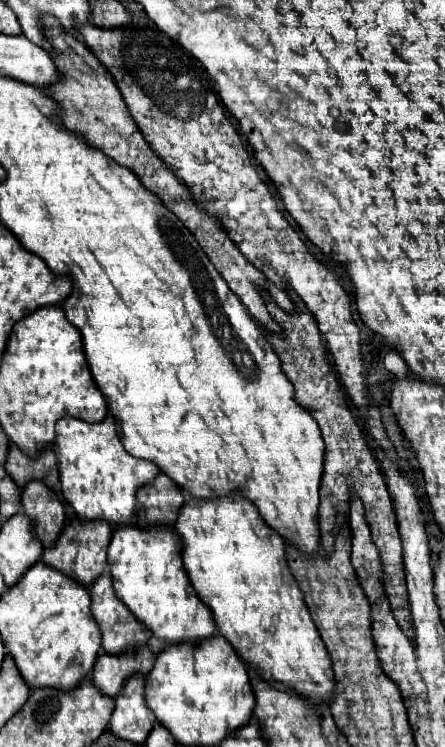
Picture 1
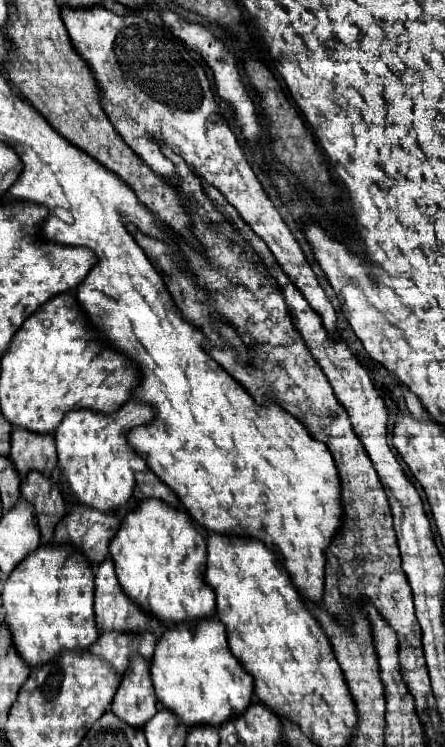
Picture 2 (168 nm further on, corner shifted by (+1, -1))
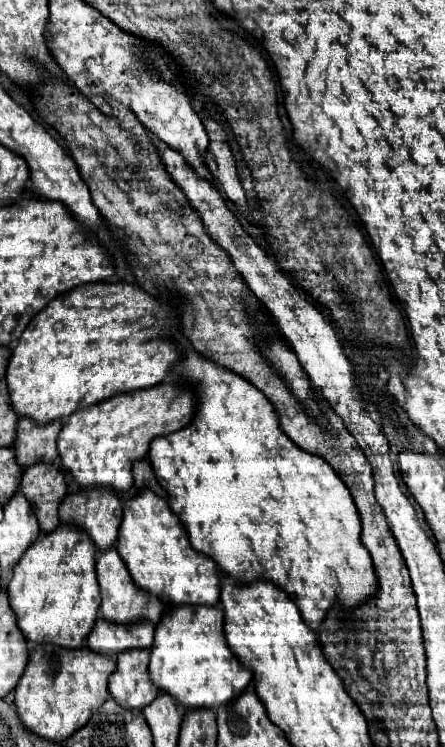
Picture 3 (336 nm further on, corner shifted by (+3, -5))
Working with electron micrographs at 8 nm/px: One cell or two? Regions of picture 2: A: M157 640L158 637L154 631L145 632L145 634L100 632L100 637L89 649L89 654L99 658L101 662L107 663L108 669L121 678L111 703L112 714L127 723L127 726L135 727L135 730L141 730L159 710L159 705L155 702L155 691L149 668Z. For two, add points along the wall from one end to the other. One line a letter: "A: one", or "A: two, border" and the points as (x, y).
A: two, border (149, 663), (135, 653), (120, 677)

